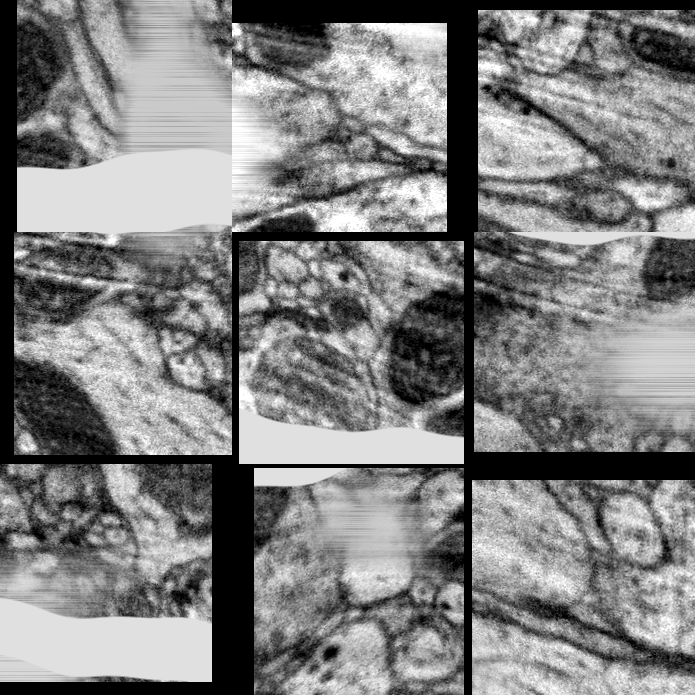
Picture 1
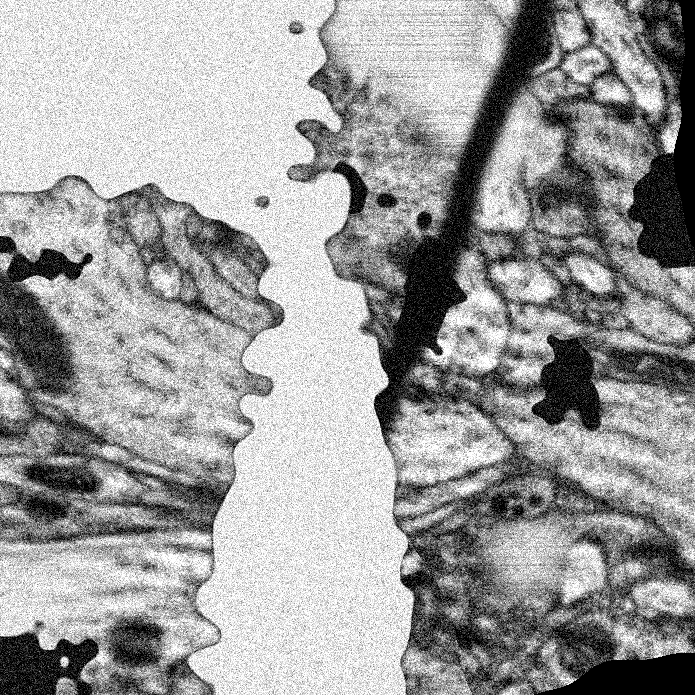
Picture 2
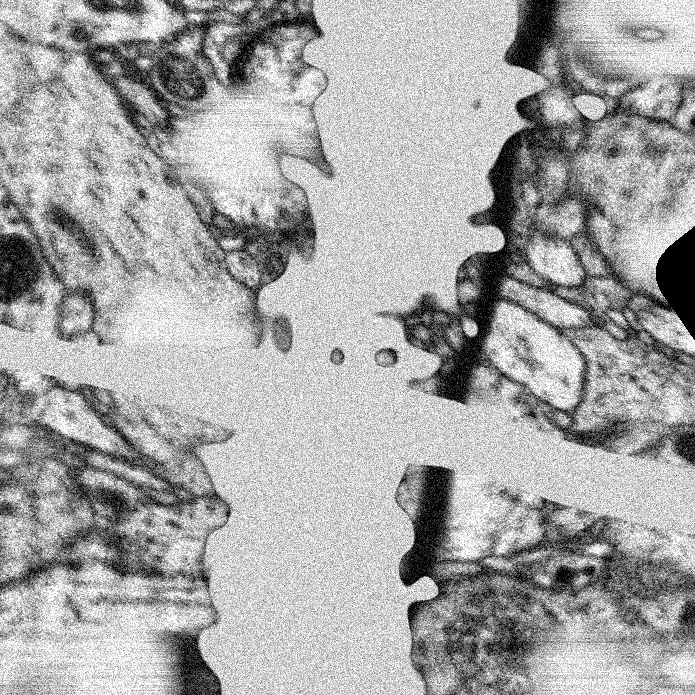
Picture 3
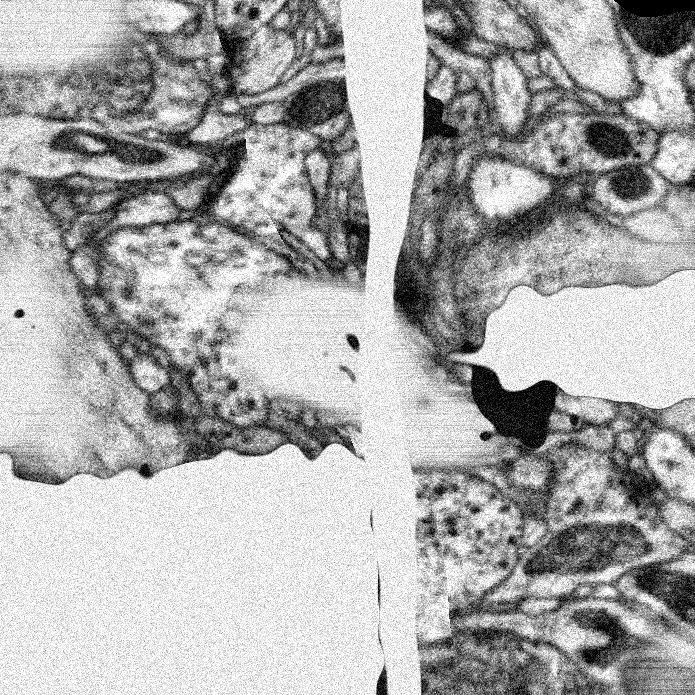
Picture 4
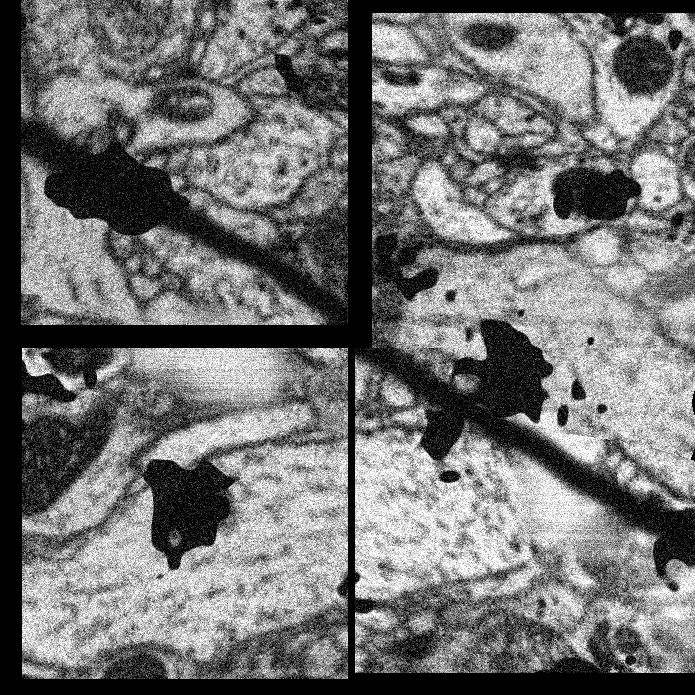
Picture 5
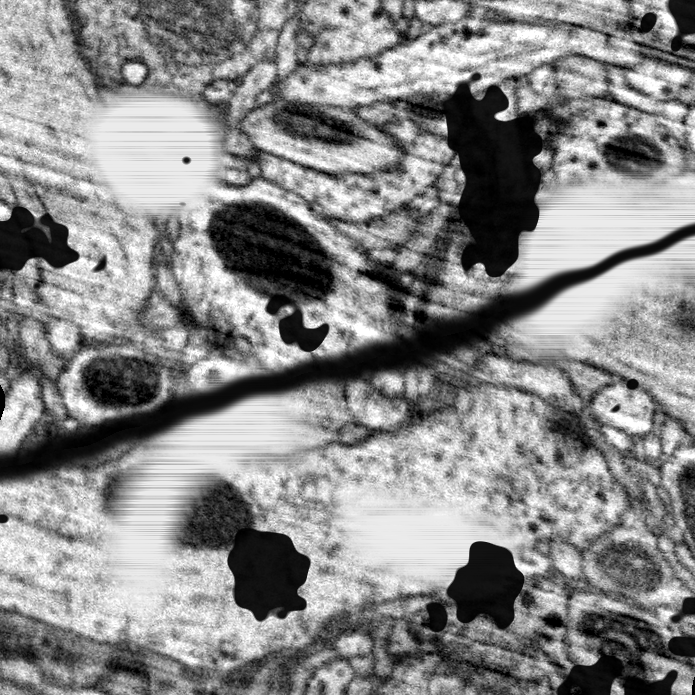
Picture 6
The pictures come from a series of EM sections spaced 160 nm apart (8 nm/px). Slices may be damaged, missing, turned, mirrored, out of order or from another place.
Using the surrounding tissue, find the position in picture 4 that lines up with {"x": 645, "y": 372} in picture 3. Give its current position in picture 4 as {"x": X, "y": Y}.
{"x": 622, "y": 490}

